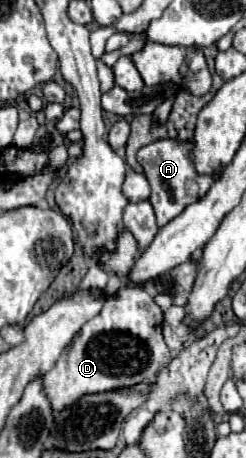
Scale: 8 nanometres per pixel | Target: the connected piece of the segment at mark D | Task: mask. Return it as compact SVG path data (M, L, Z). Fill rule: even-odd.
M119 289L115 297L105 301L101 313L83 325L83 329L65 347L55 367L45 375L43 383L51 407L61 411L89 393L105 393L155 381L157 373L171 361L161 325L163 311L149 289Z

